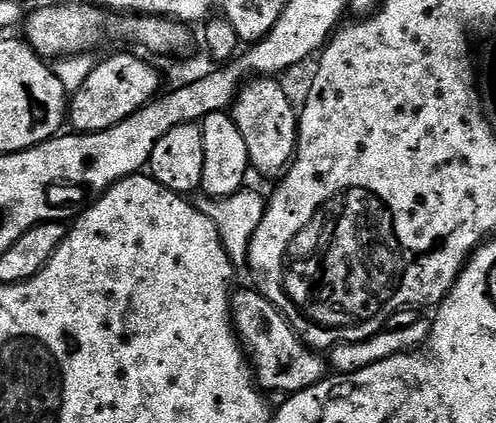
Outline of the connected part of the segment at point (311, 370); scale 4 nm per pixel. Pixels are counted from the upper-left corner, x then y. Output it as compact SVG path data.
M258 288L234 290L229 301L229 312L239 334L250 364L253 366L256 382L262 390L272 389L275 393L290 395L300 393L328 376L329 361L318 349L312 349L299 338L299 332L285 319L285 315Z

